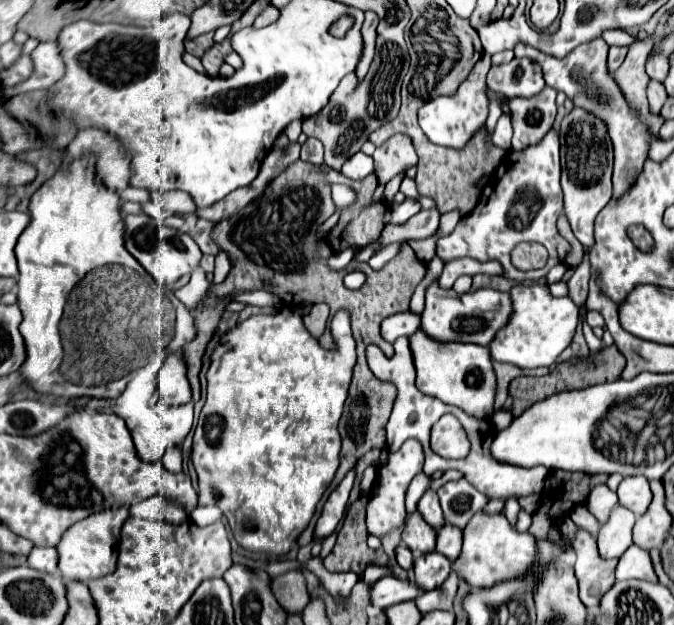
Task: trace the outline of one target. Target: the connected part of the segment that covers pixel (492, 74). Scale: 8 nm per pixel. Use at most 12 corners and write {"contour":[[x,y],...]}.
{"contour":[[530,59],[492,65],[486,77],[490,89],[506,97],[530,97]]}

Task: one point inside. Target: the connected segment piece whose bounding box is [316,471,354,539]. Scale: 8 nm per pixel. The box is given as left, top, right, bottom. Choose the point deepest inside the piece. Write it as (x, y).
(333, 511)

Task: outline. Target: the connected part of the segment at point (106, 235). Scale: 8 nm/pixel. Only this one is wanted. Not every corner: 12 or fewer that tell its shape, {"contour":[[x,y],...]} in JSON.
{"contour":[[90,157],[30,199],[16,245],[24,383],[116,399],[70,385],[58,323],[92,269],[148,273],[124,249],[120,195]]}

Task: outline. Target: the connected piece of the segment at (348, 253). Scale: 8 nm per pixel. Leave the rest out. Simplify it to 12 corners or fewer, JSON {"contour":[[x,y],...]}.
{"contour":[[354,249],[340,251],[328,259],[328,267],[340,271],[352,261]]}

